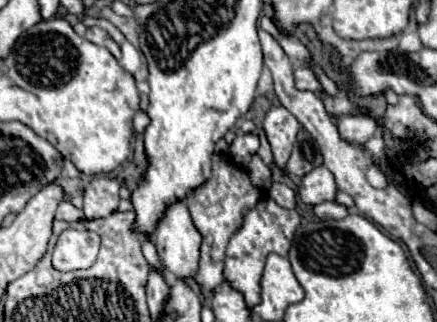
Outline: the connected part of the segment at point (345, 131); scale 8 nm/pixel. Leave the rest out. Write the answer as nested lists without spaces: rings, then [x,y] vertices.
[[[343,116],[337,120],[341,140],[351,146],[363,146],[375,136],[375,120],[371,116]]]

